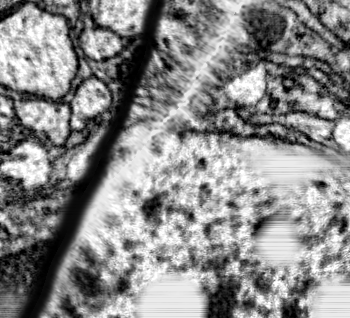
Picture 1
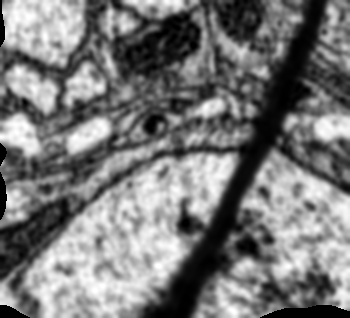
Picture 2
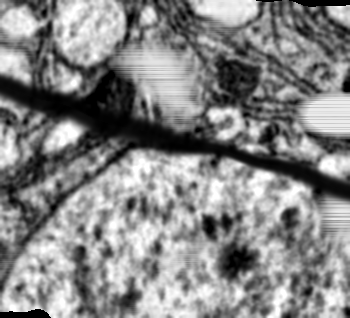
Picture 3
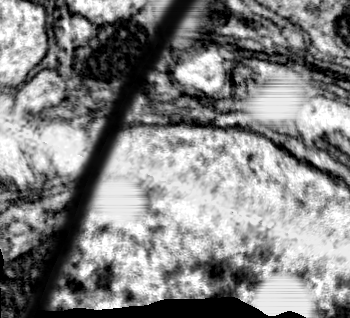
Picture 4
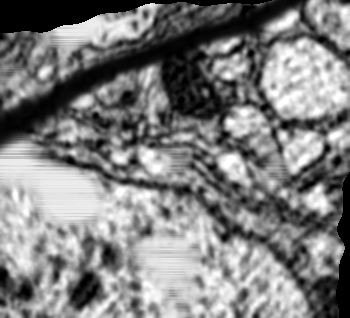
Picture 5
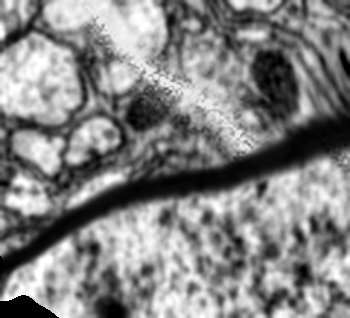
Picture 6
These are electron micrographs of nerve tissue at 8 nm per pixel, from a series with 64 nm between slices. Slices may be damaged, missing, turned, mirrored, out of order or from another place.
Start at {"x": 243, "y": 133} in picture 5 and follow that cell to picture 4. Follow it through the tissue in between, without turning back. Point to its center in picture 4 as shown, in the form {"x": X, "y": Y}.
{"x": 46, "y": 90}

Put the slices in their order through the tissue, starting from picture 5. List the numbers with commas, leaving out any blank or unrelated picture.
5, 3, 6, 1, 4, 2

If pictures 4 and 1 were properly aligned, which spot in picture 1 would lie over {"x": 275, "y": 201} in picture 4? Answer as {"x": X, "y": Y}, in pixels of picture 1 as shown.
{"x": 312, "y": 192}

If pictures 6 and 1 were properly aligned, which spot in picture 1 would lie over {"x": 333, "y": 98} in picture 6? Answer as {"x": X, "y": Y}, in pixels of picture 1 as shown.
{"x": 318, "y": 28}

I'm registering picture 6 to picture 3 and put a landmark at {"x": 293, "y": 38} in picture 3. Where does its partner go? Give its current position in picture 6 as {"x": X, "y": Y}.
{"x": 316, "y": 9}

